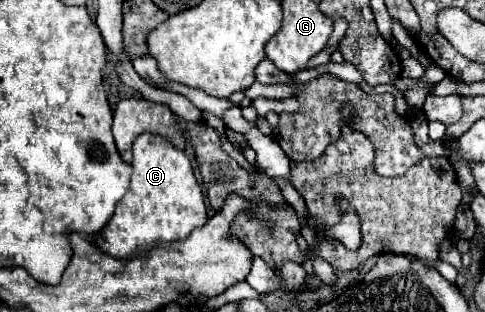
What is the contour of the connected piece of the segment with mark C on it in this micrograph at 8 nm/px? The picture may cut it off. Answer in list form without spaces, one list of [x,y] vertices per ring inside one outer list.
[[[141,134],[133,142],[133,174],[127,196],[117,204],[111,220],[91,236],[93,244],[113,258],[133,258],[151,252],[159,242],[185,240],[193,228],[207,222],[203,192],[189,158],[171,148],[159,134]]]

